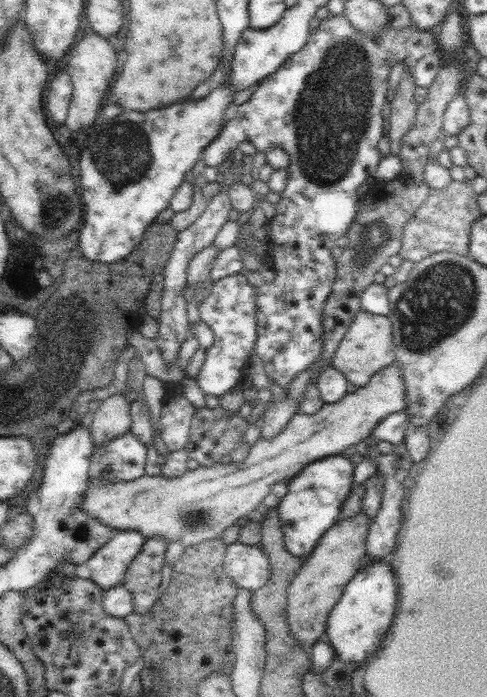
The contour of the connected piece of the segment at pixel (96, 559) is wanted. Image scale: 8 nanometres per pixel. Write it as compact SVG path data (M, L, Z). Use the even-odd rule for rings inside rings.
M134 530L116 531L90 560L90 580L104 590L122 585L124 574L144 546L146 538Z

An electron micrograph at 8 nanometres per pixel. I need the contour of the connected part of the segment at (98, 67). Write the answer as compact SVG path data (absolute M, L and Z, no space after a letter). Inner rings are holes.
M94 30L90 32L92 34L86 34L76 44L70 45L65 55L66 68L64 70L70 74L73 84L72 99L68 105L68 116L65 122L70 132L74 130L86 132L87 128L100 118L99 112L102 108L100 100L106 88L110 86L110 78L114 76L114 70L116 70L116 52L110 48L109 40L98 35Z

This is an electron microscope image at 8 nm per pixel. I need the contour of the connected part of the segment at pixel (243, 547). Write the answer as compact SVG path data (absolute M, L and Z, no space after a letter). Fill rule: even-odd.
M238 540L227 545L224 571L237 588L255 591L266 586L270 579L270 560L260 546Z

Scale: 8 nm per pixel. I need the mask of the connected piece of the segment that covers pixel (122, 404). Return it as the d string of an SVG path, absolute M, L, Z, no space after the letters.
M118 392L94 404L94 416L90 427L95 445L102 445L130 431L130 403L126 400L126 395L126 392Z

